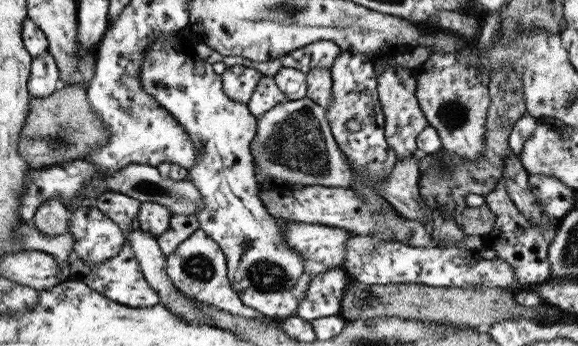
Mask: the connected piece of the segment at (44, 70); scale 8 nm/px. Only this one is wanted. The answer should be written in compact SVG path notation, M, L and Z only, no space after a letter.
M47 51L32 59L28 92L32 97L47 97L62 86L55 58Z

